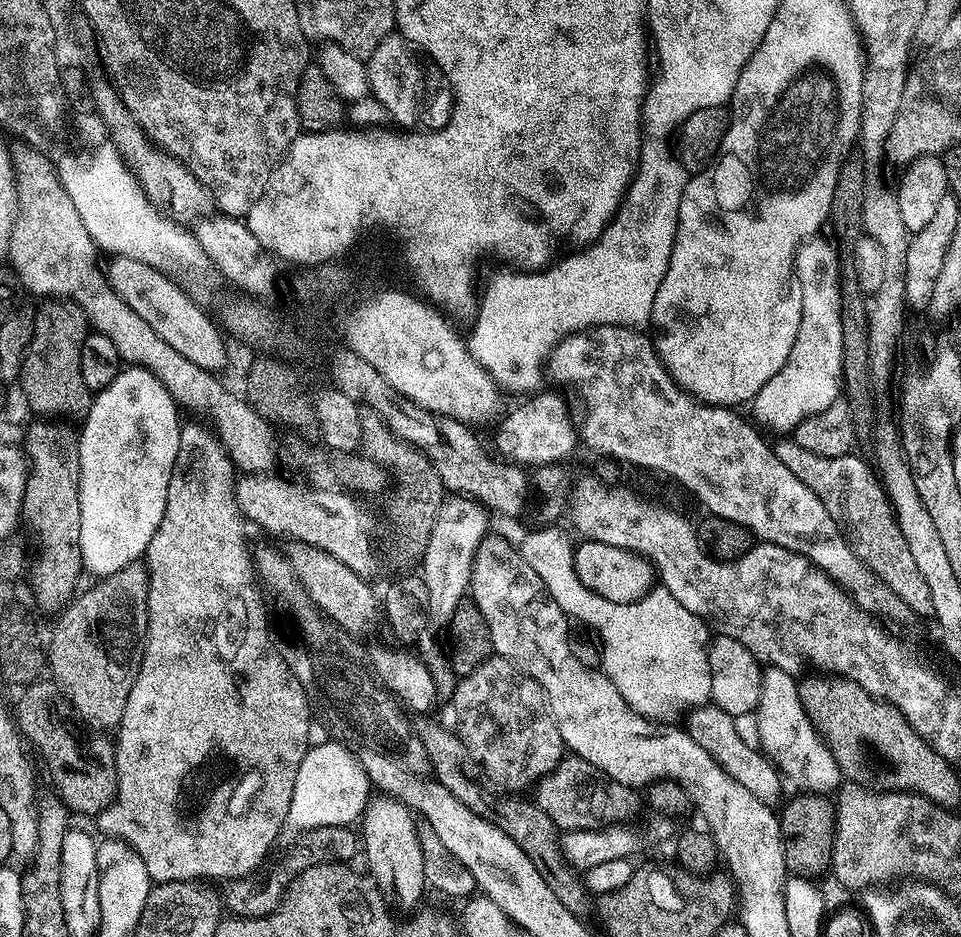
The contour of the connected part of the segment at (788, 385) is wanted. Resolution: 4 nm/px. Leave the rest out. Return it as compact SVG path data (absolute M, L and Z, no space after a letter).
M817 234L805 239L796 250L796 277L802 290L802 322L798 322L798 338L794 338L794 347L790 349L790 358L786 358L786 366L758 390L750 409L756 415L755 423L761 429L769 428L772 432L791 433L806 418L826 410L830 402L841 399L842 377L842 294L840 293L840 254L837 245L831 239L823 240Z

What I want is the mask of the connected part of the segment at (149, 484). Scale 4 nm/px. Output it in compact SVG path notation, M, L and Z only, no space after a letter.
M125 367L118 374L118 378L114 382L110 382L110 386L106 386L101 392L93 395L88 415L82 420L84 429L81 427L78 432L80 438L80 493L78 494L78 502L82 502L82 534L78 534L78 542L80 543L80 557L84 563L84 568L87 571L92 571L93 577L103 578L114 574L118 570L122 570L122 566L137 563L147 553L150 538L154 538L154 530L158 530L158 522L162 522L162 514L166 510L166 490L170 486L170 474L174 470L174 458L178 458L178 438L182 427L182 419L180 420L179 415L181 416L178 405L172 401L172 396L166 390L166 386L162 386L162 382L158 382L158 378L154 374L150 374L145 368Z

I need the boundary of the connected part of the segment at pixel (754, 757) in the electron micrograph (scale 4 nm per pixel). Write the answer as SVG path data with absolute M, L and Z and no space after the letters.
M709 702L691 709L687 713L687 720L686 731L690 734L690 738L694 738L694 742L698 742L698 746L702 746L706 750L706 754L710 754L710 758L714 758L714 762L718 762L718 766L722 766L722 770L726 770L726 774L730 774L730 778L734 778L742 786L746 786L746 790L750 790L750 794L754 794L754 798L758 798L758 802L773 806L781 803L782 777L776 765L764 755L759 747L751 748L746 746L746 742L742 742L742 737L738 735L735 716L726 714L726 710Z

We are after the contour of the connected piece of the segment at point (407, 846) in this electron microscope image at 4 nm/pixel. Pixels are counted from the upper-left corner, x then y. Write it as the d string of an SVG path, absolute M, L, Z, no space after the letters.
M380 794L364 809L363 822L362 852L368 855L367 871L380 888L380 893L393 909L415 909L415 904L426 893L426 885L422 870L422 846L418 846L417 821L412 809L401 800Z

